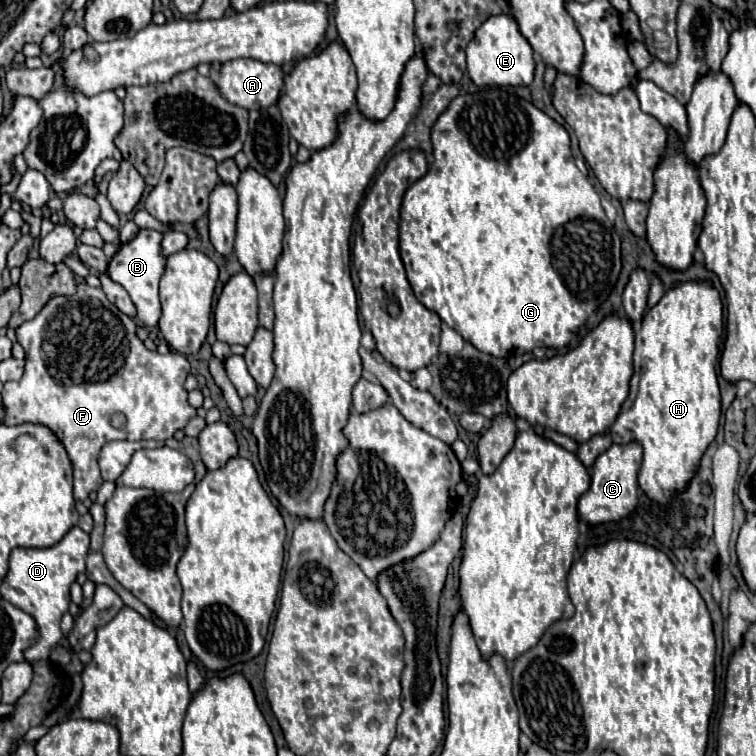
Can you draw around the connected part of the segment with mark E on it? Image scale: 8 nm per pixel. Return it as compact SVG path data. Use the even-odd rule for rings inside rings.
M491 16L475 32L475 38L467 46L467 72L477 86L529 86L533 82L533 50L521 36L513 16Z

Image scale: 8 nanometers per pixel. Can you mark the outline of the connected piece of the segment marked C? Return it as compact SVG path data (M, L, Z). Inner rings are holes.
M635 442L627 446L613 444L609 450L605 450L591 468L589 490L579 498L579 504L577 504L579 518L589 526L603 524L603 522L617 522L621 518L627 518L637 506L637 490L639 490L637 474L639 474L641 462L643 462L643 450Z

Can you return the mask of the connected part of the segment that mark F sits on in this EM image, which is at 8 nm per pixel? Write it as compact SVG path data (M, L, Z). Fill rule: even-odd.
M79 282L75 296L81 294L93 296L87 300L57 296L49 300L37 318L27 320L17 328L17 340L27 354L25 376L19 382L5 382L3 386L3 424L41 424L57 436L73 464L73 496L77 502L83 502L103 484L99 472L99 452L103 444L111 440L169 440L195 416L195 408L187 402L187 390L183 388L189 374L187 358L175 350L165 356L147 350L135 334L135 322L119 312L101 288L91 288L85 282ZM115 412L125 414L127 424L123 428L111 426L111 416Z

